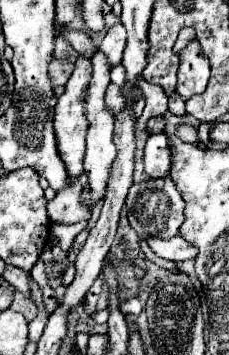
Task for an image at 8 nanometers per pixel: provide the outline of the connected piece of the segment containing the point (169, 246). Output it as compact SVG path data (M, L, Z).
M179 235L175 239L147 239L147 243L159 257L175 261L175 263L195 257L195 247L191 247Z

